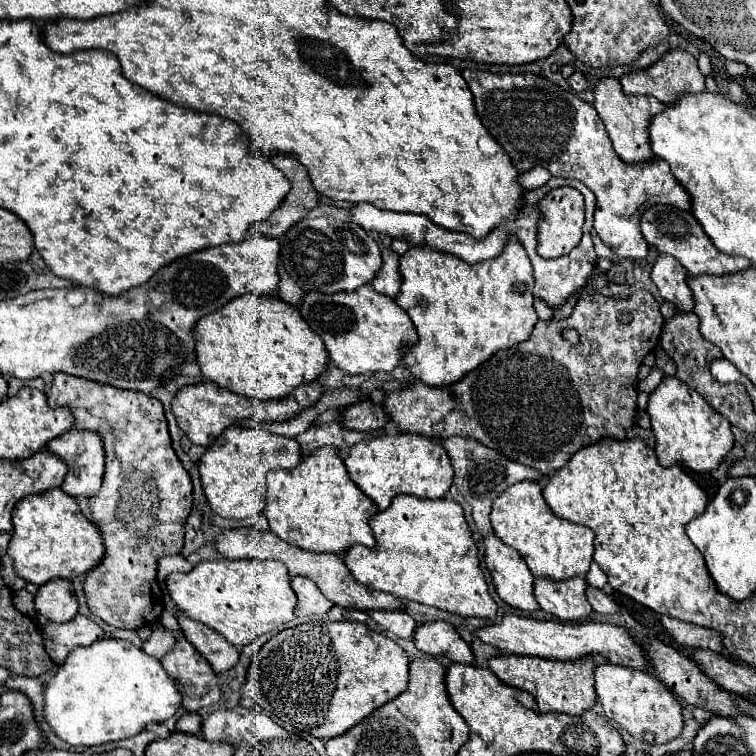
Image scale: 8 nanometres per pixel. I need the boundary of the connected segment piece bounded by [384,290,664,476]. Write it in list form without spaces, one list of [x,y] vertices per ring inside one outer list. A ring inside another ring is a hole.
[[[636,290],[630,298],[610,298],[610,296],[604,296],[600,292],[582,292],[572,314],[564,320],[538,320],[530,338],[526,342],[520,342],[508,350],[500,350],[496,352],[490,360],[486,360],[484,364],[480,364],[476,370],[468,372],[462,380],[454,382],[454,384],[448,384],[448,386],[428,386],[420,380],[414,380],[410,382],[406,388],[400,388],[400,390],[394,390],[394,392],[388,392],[386,394],[386,400],[384,400],[384,408],[386,412],[390,412],[390,418],[398,424],[400,430],[406,430],[406,432],[416,432],[416,434],[422,434],[422,436],[428,436],[428,438],[440,438],[444,440],[446,436],[466,436],[466,438],[474,438],[498,452],[502,452],[506,458],[514,460],[514,462],[520,462],[524,466],[530,466],[546,476],[550,476],[552,472],[556,472],[558,468],[562,468],[574,452],[578,452],[580,448],[584,446],[590,446],[594,442],[598,442],[600,438],[622,438],[624,432],[628,428],[632,428],[636,424],[636,398],[638,398],[638,368],[644,360],[646,354],[650,354],[656,346],[658,346],[658,340],[660,340],[660,334],[662,334],[662,324],[664,324],[664,318],[660,314],[660,304],[656,302],[656,298],[652,296],[652,292],[648,290]],[[622,314],[630,314],[630,322],[622,322],[620,316]],[[564,328],[576,328],[580,332],[580,342],[578,344],[570,344],[566,342],[560,332]]]

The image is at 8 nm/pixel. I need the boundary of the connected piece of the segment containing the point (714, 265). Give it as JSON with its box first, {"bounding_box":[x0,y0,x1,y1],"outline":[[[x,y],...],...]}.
{"bounding_box":[642,204,752,276],"outline":[[[660,204],[656,208],[648,208],[642,214],[642,234],[644,234],[646,242],[658,250],[658,254],[674,256],[688,270],[690,276],[734,274],[734,272],[748,270],[752,266],[750,260],[746,260],[746,258],[726,256],[726,254],[718,252],[718,248],[706,236],[704,228],[698,224],[698,220],[694,220],[692,212],[684,212],[684,210],[670,208],[670,206],[660,206]]]}

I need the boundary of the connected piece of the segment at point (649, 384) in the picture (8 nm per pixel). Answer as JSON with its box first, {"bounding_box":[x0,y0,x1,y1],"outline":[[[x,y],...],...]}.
{"bounding_box":[640,366,664,392],"outline":[[[654,366],[652,368],[652,372],[642,380],[642,384],[640,384],[640,390],[644,390],[644,392],[654,392],[656,390],[656,386],[662,382],[662,378],[664,378],[664,372],[658,368],[658,366]]]}

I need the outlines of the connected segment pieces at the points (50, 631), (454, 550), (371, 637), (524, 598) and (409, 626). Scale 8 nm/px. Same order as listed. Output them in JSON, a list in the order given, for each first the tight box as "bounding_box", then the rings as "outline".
[{"bounding_box":[42,614,104,664],"outline":[[[78,614],[74,620],[64,622],[64,624],[48,624],[42,630],[44,636],[44,644],[46,644],[46,652],[48,656],[56,662],[56,664],[64,664],[66,656],[80,646],[90,646],[96,640],[104,638],[104,630],[102,626],[98,626],[96,622],[92,622],[90,618]]]},{"bounding_box":[344,494,498,618],"outline":[[[402,494],[392,500],[388,510],[370,518],[370,528],[376,538],[376,548],[358,544],[344,554],[346,566],[360,584],[466,618],[496,616],[498,606],[488,592],[478,548],[458,502]]]},{"bounding_box":[242,620,408,740],"outline":[[[314,620],[282,630],[260,646],[248,668],[248,678],[242,692],[256,700],[256,704],[278,726],[298,734],[310,734],[320,740],[330,740],[362,722],[386,702],[400,696],[408,686],[408,664],[408,654],[394,640],[380,632],[368,630],[364,624],[348,620]]]},{"bounding_box":[484,536,540,612],"outline":[[[490,536],[484,538],[486,552],[486,568],[492,574],[492,582],[496,586],[498,596],[512,608],[522,612],[540,610],[534,598],[534,576],[528,570],[522,556],[500,542],[500,538]]]},{"bounding_box":[368,612,416,638],"outline":[[[368,612],[386,632],[398,636],[398,638],[412,638],[416,630],[416,622],[406,612]]]}]

